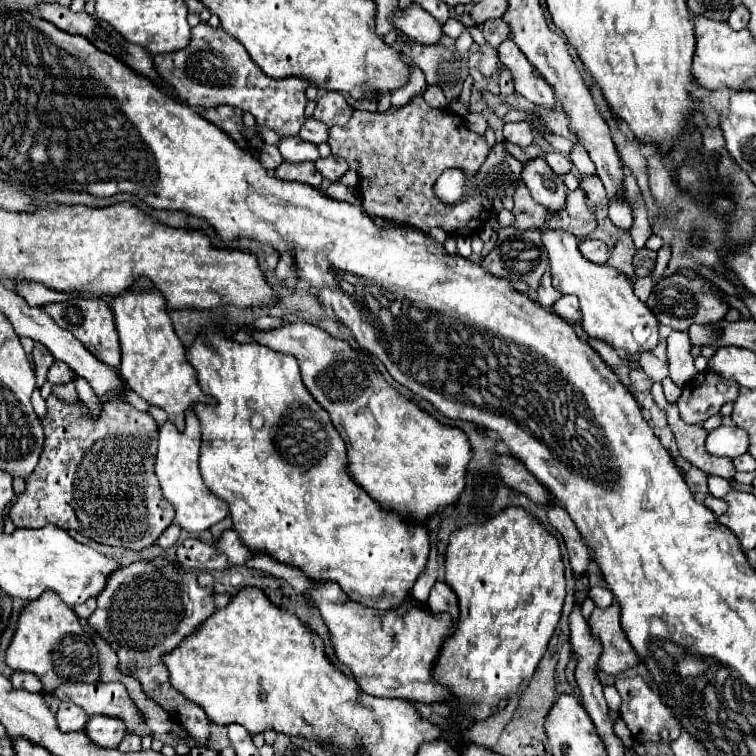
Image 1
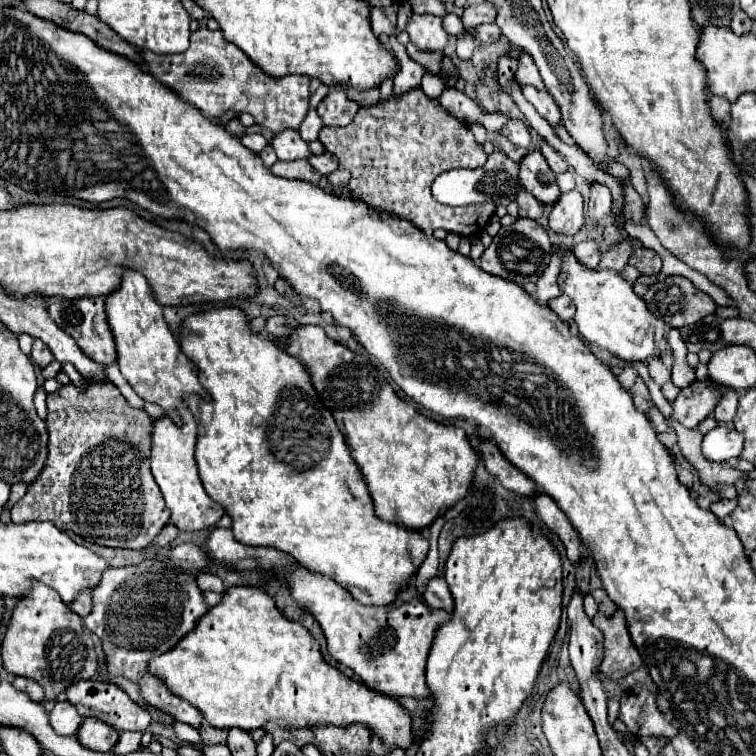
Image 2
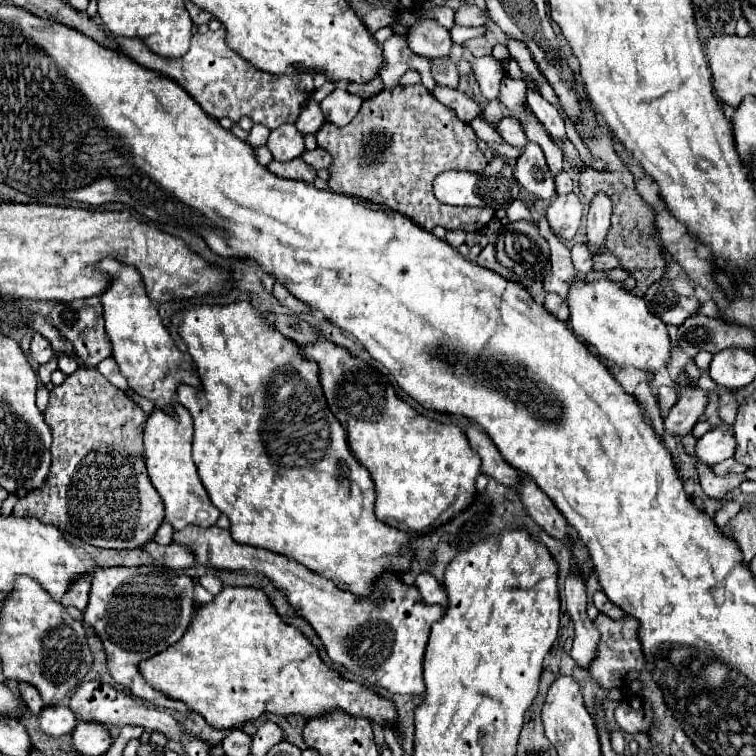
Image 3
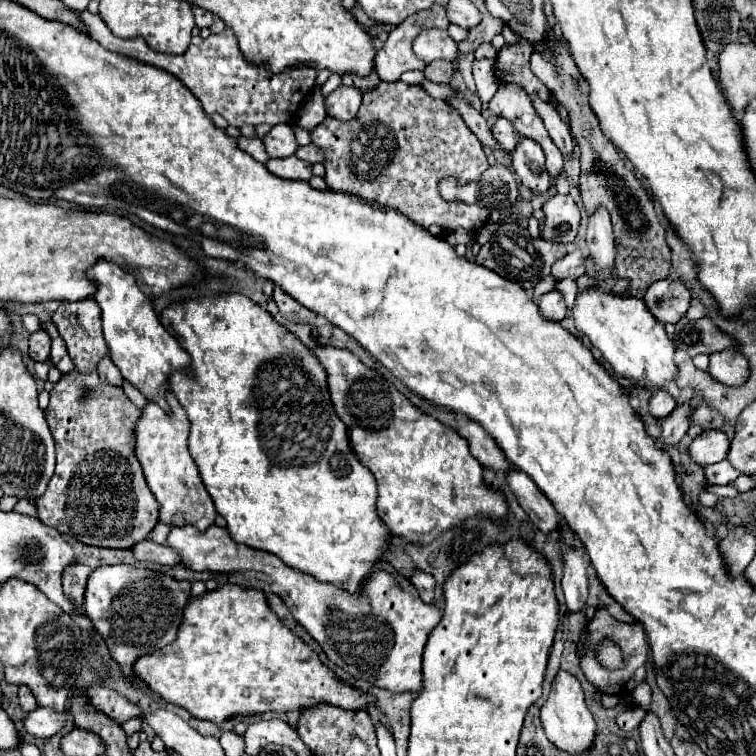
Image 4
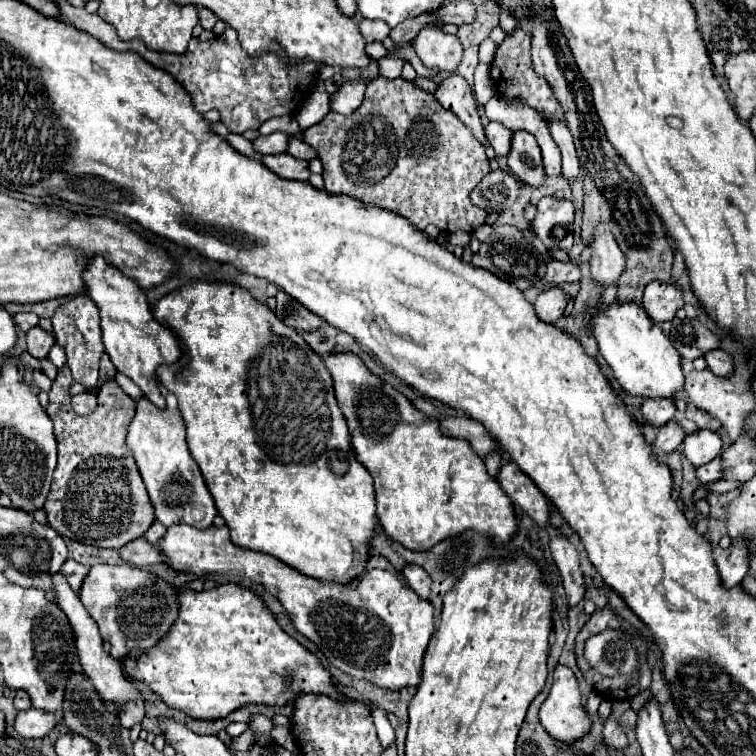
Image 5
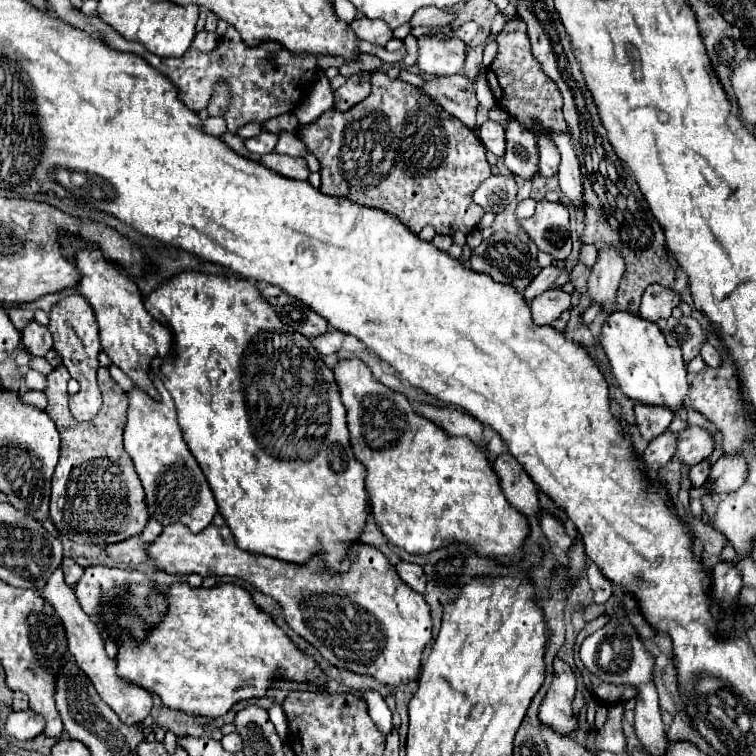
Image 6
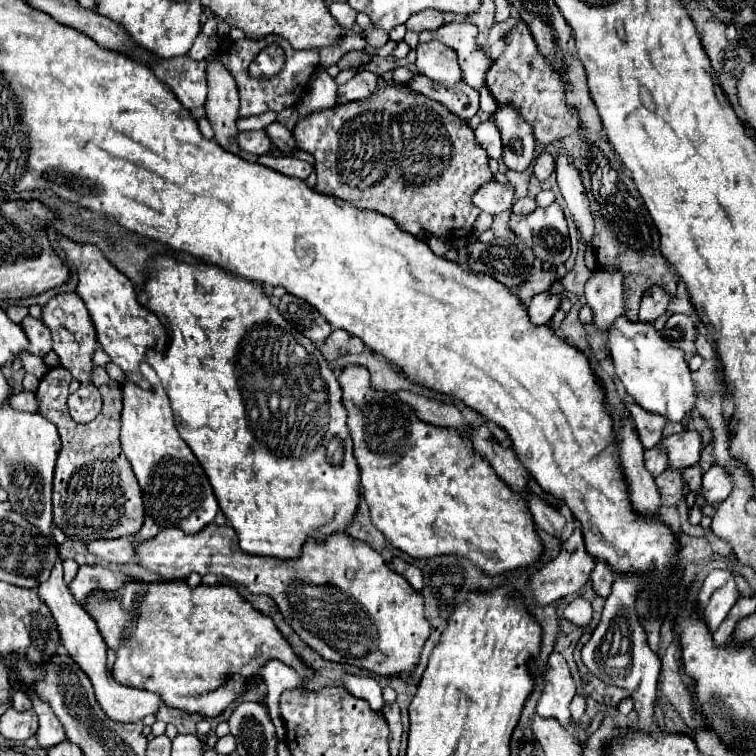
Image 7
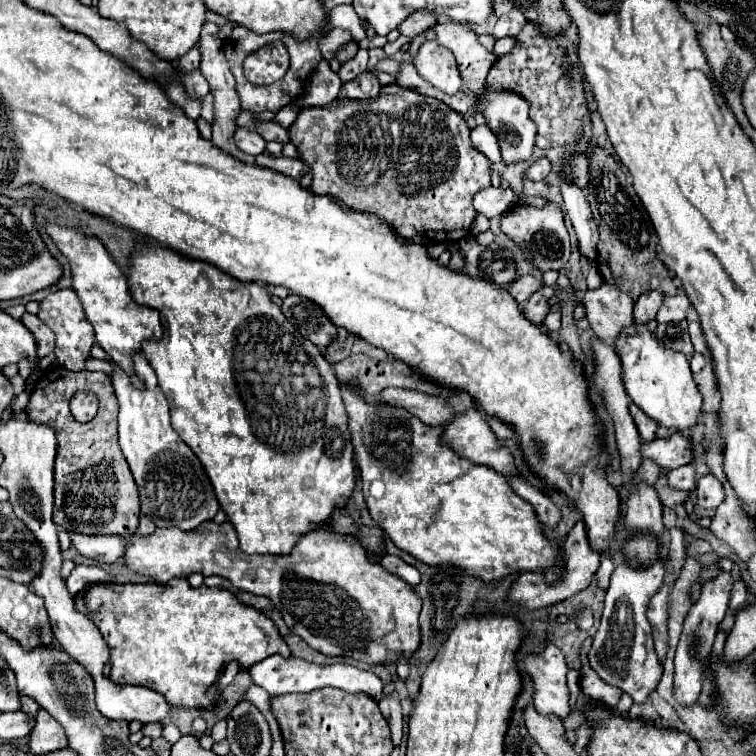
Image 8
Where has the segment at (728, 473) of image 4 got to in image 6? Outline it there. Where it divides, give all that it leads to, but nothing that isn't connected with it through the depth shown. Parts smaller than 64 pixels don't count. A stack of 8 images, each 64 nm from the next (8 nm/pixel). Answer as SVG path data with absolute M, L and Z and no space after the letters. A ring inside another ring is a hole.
M708 460L692 466L692 468L690 468L690 480L692 480L692 484L694 484L694 486L702 486L702 484L708 480L710 468L712 468L712 464L710 464Z

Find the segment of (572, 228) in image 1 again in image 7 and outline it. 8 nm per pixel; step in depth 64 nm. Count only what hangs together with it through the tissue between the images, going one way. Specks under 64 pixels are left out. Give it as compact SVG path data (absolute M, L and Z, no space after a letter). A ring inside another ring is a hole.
M554 202L546 208L536 208L528 216L512 214L510 228L518 234L540 260L548 260L552 266L560 266L570 256L568 226L562 208Z

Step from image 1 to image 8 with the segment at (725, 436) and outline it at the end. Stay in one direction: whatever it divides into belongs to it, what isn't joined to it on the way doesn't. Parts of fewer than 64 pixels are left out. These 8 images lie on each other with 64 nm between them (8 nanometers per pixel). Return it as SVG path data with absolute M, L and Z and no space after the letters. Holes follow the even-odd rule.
M676 432L668 438L658 438L652 444L642 444L642 456L652 458L662 468L680 468L694 460L692 438Z

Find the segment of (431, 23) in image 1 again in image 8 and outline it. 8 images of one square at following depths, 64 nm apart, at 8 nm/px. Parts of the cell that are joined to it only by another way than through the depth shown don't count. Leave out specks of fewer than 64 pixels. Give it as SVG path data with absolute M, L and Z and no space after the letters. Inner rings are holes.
M426 40L420 46L414 58L414 66L420 72L420 76L424 76L430 84L434 84L438 90L446 94L458 92L462 86L454 54L434 40Z

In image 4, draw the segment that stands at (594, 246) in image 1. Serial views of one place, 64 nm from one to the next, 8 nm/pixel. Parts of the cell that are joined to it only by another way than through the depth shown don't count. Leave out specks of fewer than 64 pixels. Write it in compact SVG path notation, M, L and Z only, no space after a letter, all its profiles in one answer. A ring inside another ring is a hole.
M572 250L552 266L552 276L554 278L564 278L564 276L578 278L578 276L586 274L584 260L586 260L586 256L580 250Z

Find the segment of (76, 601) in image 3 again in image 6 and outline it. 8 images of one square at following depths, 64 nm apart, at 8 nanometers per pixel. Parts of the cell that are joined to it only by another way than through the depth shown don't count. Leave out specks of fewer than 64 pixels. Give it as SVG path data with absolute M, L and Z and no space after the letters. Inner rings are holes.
M64 558L64 560L62 560L62 572L64 572L64 576L66 576L66 584L74 588L76 582L80 580L80 576L84 574L84 568L78 566L72 558Z

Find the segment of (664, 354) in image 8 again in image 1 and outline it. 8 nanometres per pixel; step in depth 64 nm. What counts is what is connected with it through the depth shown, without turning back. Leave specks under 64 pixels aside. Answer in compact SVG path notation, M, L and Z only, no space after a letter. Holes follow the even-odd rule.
M564 230L542 232L552 268L552 286L562 294L576 294L580 300L582 328L588 336L608 342L614 350L628 354L650 352L658 344L658 320L650 308L638 300L630 280L610 266L586 260L578 250L578 238Z

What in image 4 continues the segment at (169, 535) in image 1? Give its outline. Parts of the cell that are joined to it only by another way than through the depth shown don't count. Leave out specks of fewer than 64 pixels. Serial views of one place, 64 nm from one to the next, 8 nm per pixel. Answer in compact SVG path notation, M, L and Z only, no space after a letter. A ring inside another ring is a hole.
M158 522L158 524L156 524L156 528L154 528L154 532L148 536L148 540L152 540L152 542L158 542L158 544L166 544L168 532L170 532L170 526L168 526L168 524L162 524L162 522Z

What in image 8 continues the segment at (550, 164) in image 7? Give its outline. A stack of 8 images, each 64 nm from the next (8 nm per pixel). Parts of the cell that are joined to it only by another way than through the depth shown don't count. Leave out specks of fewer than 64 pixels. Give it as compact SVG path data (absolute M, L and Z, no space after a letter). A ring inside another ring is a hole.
M540 158L528 168L526 178L530 178L530 180L544 180L548 176L548 172L550 172L550 160L548 158Z

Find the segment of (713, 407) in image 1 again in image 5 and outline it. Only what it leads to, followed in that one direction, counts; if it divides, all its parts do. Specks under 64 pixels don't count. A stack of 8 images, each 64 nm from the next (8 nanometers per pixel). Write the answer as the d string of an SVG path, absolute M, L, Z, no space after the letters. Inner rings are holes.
M672 418L670 422L666 422L660 430L658 430L658 436L656 436L656 440L654 440L654 452L658 454L658 456L664 456L664 454L668 454L668 452L674 452L680 444L682 444L682 440L684 440L684 430L682 430L682 426L678 424L678 420L676 418Z

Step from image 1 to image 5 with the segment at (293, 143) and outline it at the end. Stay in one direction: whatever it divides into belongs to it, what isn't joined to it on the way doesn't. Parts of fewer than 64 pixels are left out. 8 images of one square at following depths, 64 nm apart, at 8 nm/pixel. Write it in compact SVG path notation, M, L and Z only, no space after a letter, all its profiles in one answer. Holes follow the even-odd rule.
M272 132L268 136L258 136L254 144L256 144L256 150L262 154L282 154L288 148L288 140L290 140L290 134Z

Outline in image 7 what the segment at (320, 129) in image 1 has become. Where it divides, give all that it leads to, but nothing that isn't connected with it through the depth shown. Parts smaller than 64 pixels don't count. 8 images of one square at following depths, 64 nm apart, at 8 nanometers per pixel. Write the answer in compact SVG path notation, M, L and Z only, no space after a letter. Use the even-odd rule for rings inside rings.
M318 68L318 72L312 78L310 92L296 106L298 114L308 116L308 114L336 106L336 90L338 90L336 80L332 76L328 76L328 72L324 68Z

